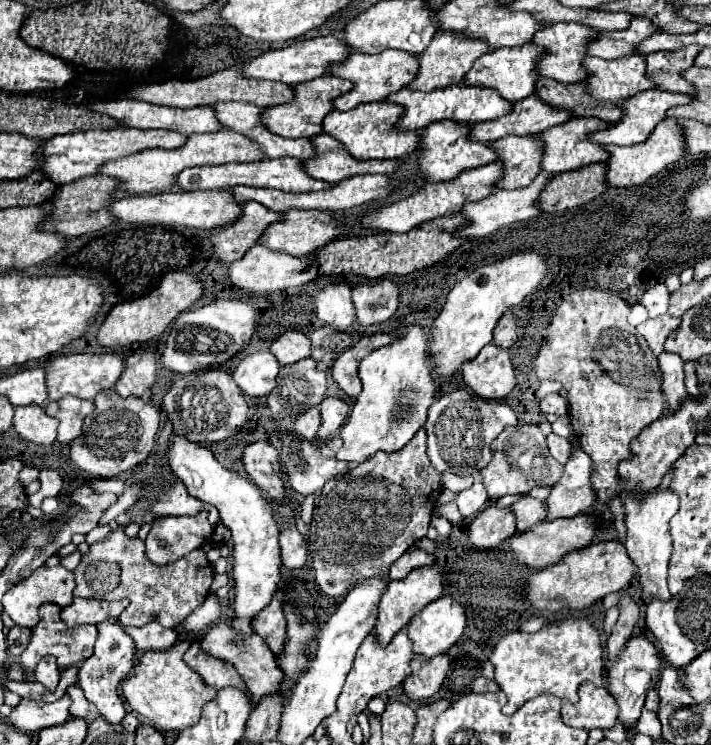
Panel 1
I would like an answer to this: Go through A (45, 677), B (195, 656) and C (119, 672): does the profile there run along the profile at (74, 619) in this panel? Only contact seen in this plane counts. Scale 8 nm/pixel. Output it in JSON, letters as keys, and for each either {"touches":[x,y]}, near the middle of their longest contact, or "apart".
{"A":"apart","B":"apart","C":{"touches":[108,620]}}

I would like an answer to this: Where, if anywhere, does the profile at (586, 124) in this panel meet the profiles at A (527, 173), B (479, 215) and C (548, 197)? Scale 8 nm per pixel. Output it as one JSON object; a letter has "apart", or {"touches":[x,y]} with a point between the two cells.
{"A":{"touches":[543,151]},"B":{"touches":[548,171]},"C":{"touches":[580,167]}}

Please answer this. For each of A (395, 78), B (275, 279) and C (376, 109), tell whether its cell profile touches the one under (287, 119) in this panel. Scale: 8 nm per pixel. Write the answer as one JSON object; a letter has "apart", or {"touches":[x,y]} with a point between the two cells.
{"A":{"touches":[344,93]},"B":"apart","C":{"touches":[323,120]}}

